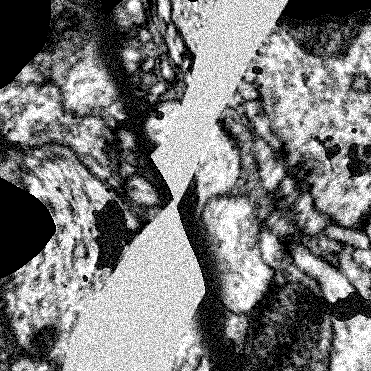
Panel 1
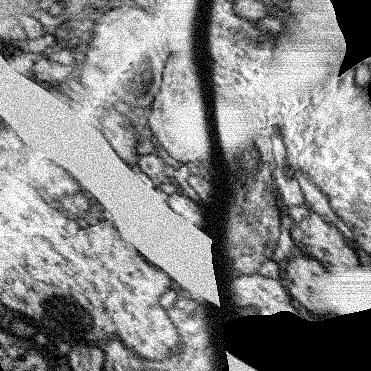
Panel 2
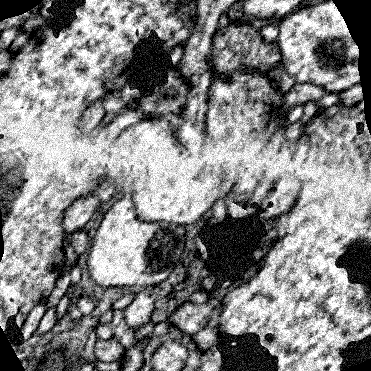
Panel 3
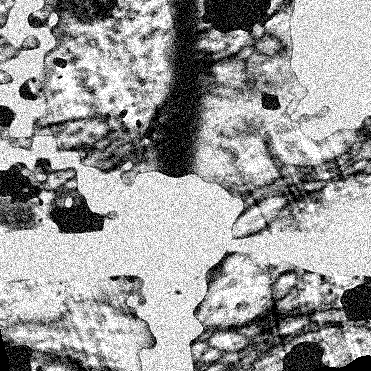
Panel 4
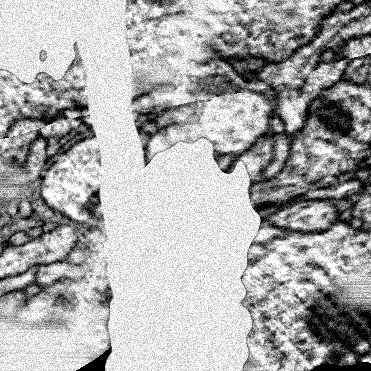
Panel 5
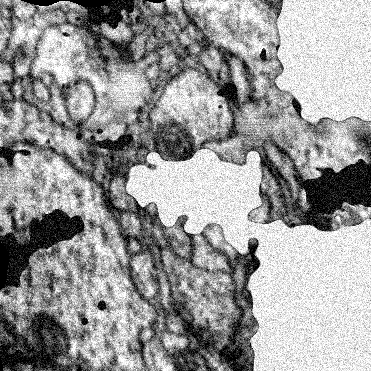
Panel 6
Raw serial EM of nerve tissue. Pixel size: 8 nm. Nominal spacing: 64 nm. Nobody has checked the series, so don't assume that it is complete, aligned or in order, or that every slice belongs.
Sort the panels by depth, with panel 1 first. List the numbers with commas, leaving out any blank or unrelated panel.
1, 4, 6, 2, 3, 5

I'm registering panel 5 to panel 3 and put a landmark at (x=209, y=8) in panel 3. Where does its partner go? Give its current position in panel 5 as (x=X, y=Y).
(x=321, y=33)

